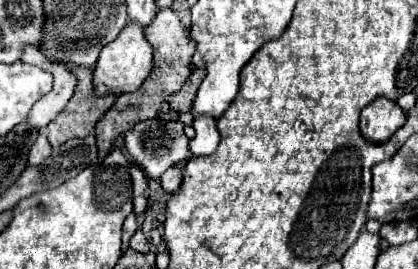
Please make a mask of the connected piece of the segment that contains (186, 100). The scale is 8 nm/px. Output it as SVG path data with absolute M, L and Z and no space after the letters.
M195 68L189 76L189 80L183 84L183 88L175 94L169 96L169 106L171 110L175 112L189 112L191 106L193 106L193 100L195 100L195 94L197 94L197 88L201 84L201 80L205 78L205 70L201 68Z

